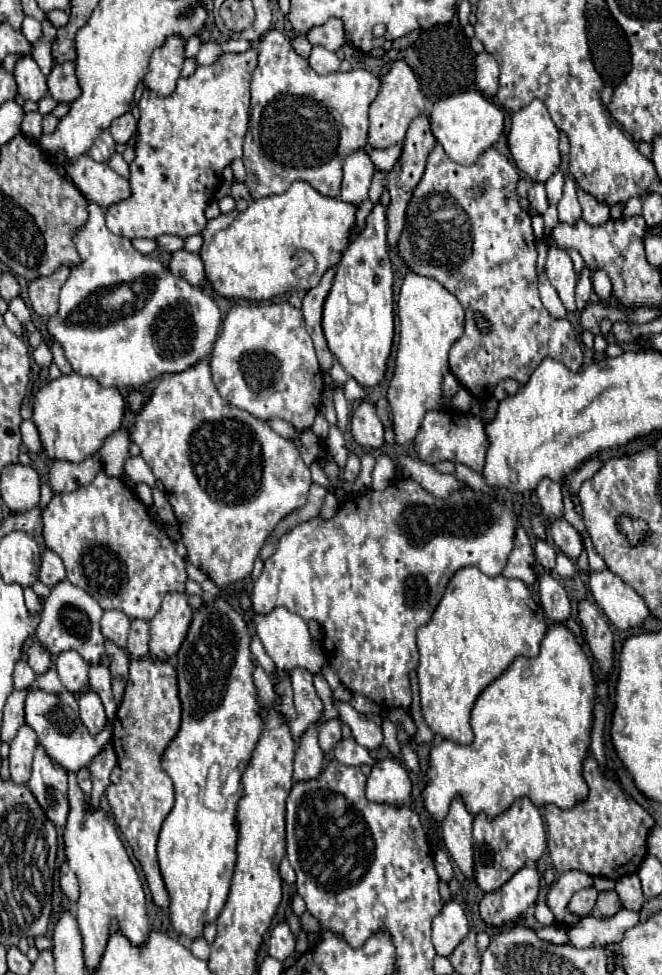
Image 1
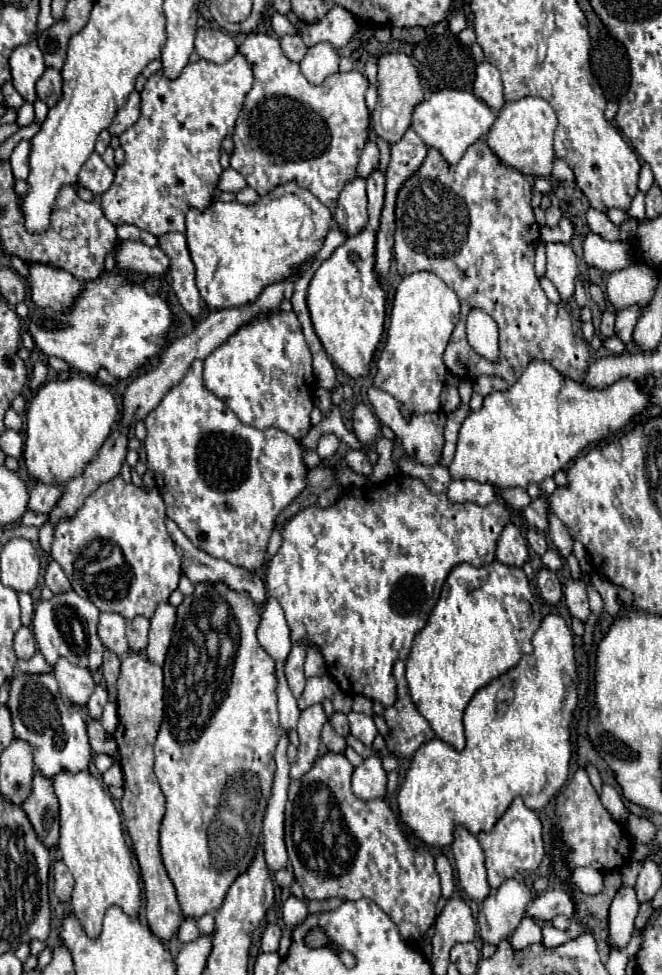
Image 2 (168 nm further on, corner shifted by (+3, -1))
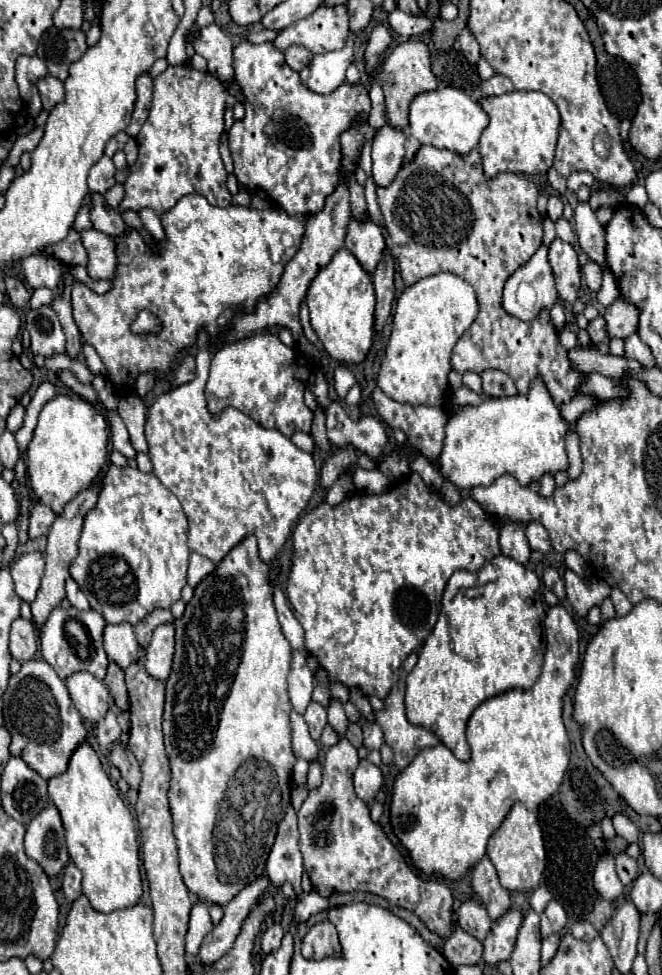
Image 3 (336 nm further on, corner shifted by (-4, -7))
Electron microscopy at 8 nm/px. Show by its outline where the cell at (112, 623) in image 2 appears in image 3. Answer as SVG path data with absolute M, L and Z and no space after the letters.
M129 622L107 624L103 632L103 646L107 658L119 664L123 670L127 670L129 664L139 660L139 644L135 640L135 632Z

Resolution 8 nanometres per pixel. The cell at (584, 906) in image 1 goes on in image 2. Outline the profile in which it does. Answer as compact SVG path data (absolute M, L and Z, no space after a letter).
M546 890L542 892L532 908L528 908L528 914L536 920L544 920L544 922L550 922L554 916L566 916L566 918L572 918L574 916L574 902L572 902L572 896L570 892L566 890Z

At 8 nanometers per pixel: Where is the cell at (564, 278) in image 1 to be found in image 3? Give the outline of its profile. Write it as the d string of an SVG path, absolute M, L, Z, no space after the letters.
M555 238L549 246L549 264L555 276L557 292L563 302L575 302L577 290L581 284L581 268L577 260L577 252L571 244Z

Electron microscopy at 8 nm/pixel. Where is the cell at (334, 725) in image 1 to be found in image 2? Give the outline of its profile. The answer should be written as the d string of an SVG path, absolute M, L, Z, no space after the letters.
M334 712L334 714L330 716L330 722L332 722L332 728L336 730L336 734L340 734L340 736L348 736L348 734L350 734L346 714L342 714L342 712Z

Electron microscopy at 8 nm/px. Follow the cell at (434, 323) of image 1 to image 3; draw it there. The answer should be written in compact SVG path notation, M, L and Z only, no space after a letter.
M451 272L433 274L407 286L393 312L391 336L377 386L397 402L443 406L447 402L447 374L451 372L449 358L453 346L473 324L477 312L479 302L475 290Z

